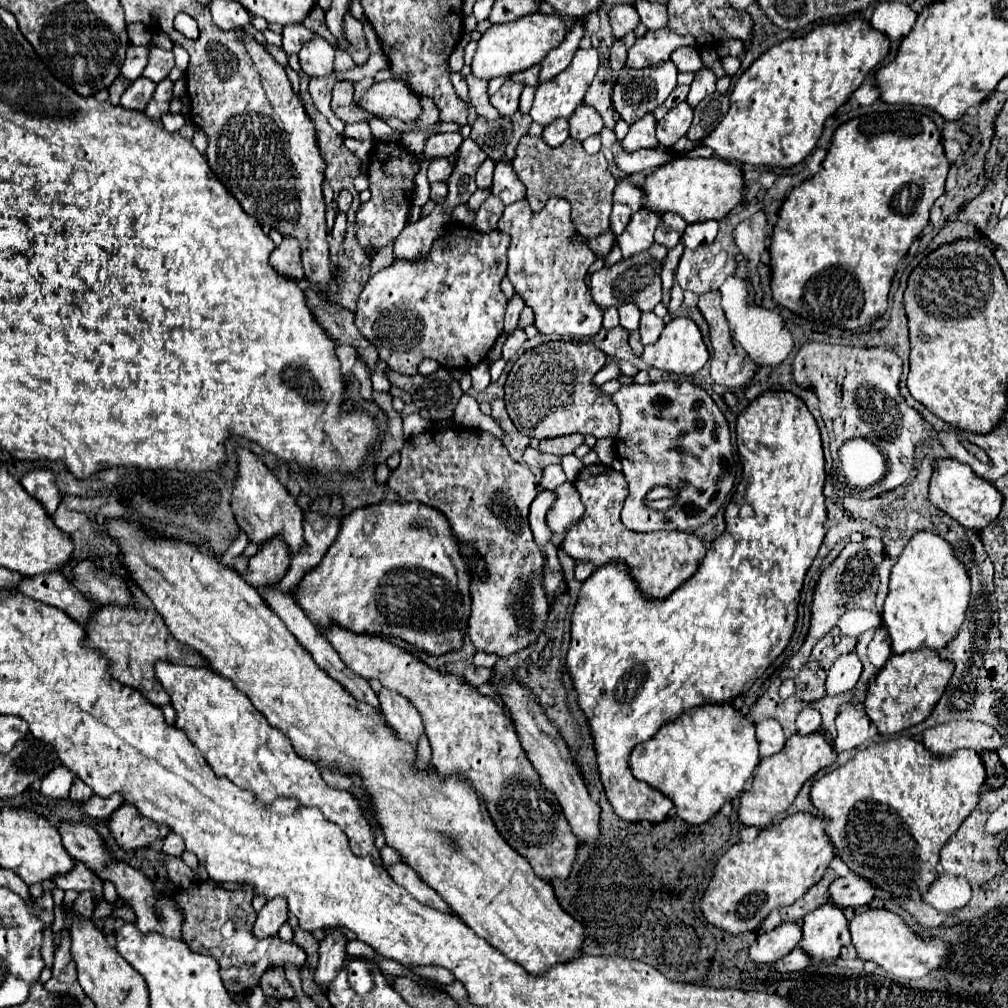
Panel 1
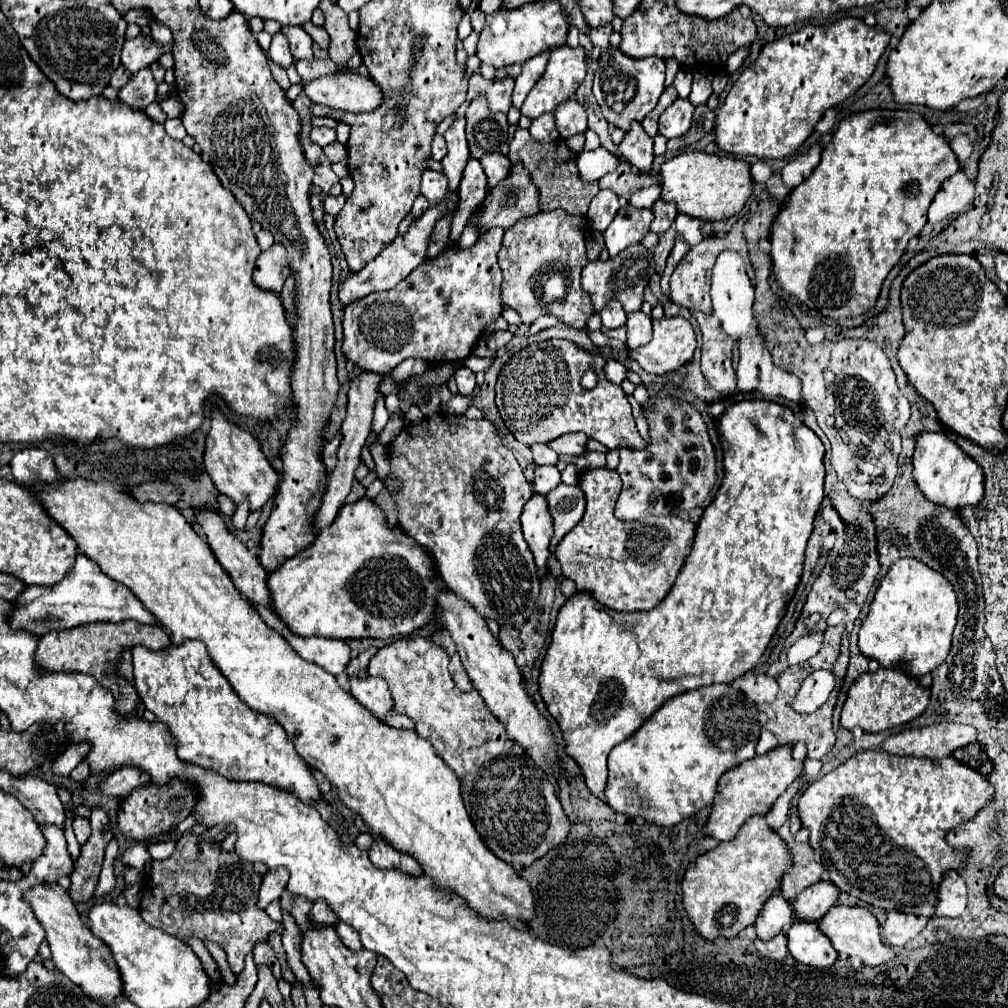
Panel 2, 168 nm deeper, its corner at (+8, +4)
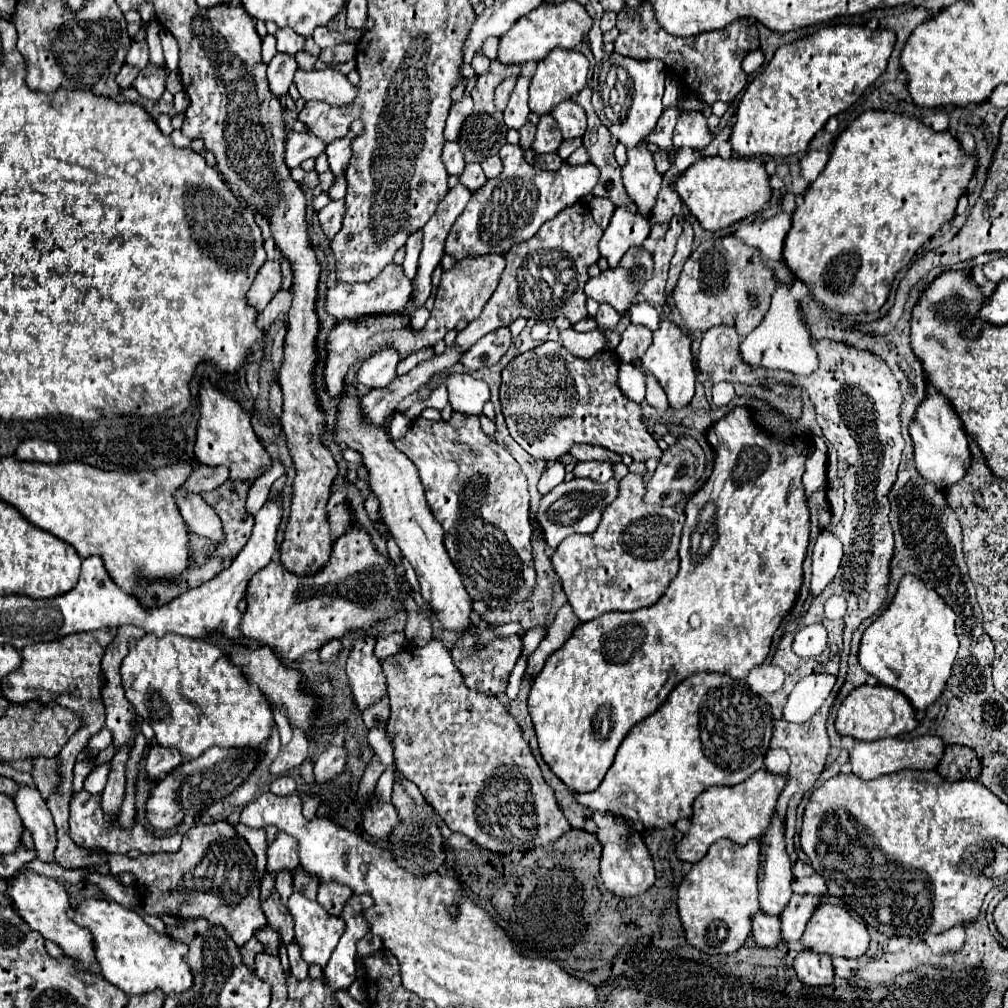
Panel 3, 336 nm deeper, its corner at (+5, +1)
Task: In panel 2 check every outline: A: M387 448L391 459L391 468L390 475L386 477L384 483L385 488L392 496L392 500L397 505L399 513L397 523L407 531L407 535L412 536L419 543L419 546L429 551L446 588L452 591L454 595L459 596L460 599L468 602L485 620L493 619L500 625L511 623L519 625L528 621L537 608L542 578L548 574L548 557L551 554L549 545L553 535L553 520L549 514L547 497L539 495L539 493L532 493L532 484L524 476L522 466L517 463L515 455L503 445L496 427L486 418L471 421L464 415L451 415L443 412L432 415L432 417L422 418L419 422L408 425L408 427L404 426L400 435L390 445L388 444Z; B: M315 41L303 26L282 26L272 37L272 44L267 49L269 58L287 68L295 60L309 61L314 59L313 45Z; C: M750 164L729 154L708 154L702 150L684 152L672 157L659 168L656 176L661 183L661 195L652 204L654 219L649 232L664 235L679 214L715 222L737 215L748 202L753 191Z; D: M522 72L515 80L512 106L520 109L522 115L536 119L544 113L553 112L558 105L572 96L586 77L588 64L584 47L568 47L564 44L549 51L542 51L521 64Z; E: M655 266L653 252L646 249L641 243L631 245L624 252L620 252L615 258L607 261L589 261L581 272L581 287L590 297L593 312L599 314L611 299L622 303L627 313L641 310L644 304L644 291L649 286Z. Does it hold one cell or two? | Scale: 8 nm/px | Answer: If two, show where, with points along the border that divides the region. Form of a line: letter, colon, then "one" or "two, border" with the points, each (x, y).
A: two, border (533, 494), (521, 510), (520, 527), (532, 554), (536, 571), (542, 577)
B: two, border (281, 29), (287, 39), (289, 50), (294, 60)
C: two, border (659, 198), (666, 202), (673, 202), (679, 213)
D: two, border (551, 50), (545, 70), (527, 93), (519, 107)
E: one

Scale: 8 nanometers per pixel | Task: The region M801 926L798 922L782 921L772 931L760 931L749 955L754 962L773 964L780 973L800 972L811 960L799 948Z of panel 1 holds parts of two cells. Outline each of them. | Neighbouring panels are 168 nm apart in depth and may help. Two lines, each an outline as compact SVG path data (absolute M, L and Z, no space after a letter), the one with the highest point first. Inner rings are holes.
M782 921L772 931L758 932L756 941L750 946L750 958L757 963L774 964L792 949L799 947L800 939L800 924Z
M795 947L788 955L778 959L774 964L774 968L780 973L786 972L800 972L806 969L811 960L808 955L802 952L801 948Z

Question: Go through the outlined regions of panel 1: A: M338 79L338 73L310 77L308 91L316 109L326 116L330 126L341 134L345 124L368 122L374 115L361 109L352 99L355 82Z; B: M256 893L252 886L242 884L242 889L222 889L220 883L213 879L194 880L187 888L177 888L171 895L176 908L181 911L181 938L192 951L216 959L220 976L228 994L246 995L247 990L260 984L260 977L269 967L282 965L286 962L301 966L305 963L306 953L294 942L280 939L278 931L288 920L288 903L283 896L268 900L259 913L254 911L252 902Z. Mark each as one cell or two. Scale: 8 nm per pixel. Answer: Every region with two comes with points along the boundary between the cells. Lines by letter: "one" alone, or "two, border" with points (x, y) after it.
A: two, border (338, 81), (331, 87), (330, 108), (345, 123)
B: two, border (257, 913), (253, 922), (252, 933), (258, 938), (277, 934)

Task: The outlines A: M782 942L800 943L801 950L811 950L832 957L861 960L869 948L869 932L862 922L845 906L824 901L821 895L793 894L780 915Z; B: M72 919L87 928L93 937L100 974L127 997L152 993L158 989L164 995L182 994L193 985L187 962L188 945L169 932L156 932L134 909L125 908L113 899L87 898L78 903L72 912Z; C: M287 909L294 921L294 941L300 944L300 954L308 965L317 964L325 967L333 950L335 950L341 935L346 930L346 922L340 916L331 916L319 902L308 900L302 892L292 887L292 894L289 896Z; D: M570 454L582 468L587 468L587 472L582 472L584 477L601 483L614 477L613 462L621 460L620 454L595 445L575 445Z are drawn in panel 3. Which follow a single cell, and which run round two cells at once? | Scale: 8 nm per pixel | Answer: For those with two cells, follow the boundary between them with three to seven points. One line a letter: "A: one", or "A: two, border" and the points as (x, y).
A: two, border (823, 900), (814, 908), (806, 922), (802, 935), (797, 940)
B: one
C: one
D: two, border (581, 464), (587, 460), (606, 461), (612, 464)

